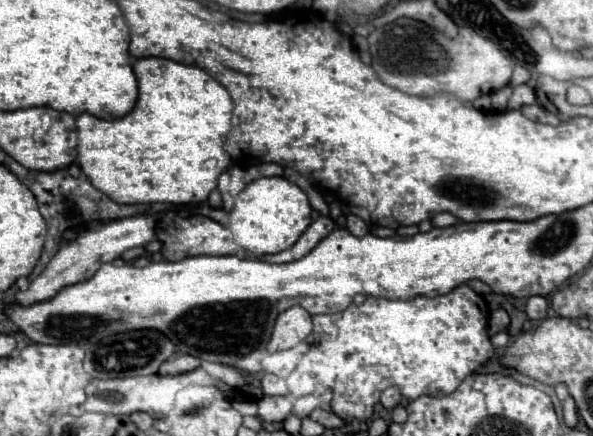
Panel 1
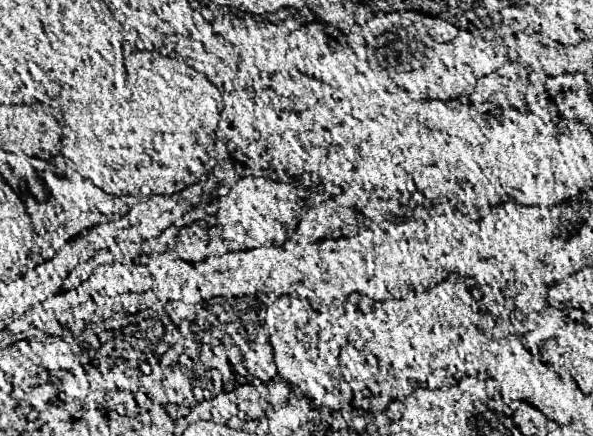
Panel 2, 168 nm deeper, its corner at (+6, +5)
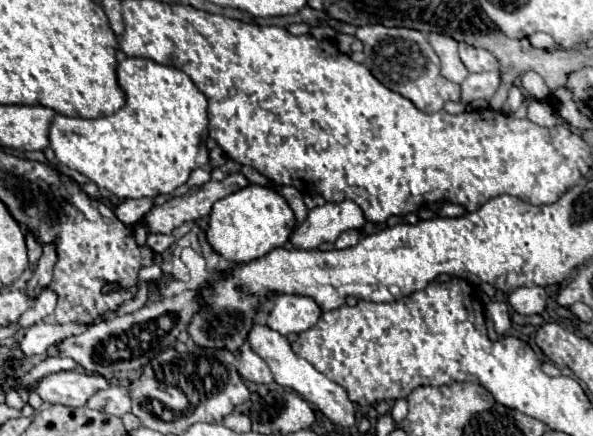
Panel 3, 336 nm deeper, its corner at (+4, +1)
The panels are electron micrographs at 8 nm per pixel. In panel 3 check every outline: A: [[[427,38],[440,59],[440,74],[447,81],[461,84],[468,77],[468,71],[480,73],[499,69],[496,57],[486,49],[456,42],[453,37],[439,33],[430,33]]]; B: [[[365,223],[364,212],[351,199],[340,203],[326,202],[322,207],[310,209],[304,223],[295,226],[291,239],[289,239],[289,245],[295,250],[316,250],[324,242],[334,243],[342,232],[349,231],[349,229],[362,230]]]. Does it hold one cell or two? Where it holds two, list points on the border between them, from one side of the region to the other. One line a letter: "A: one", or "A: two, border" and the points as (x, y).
A: two, border (459, 42), (458, 55), (468, 70)
B: one

